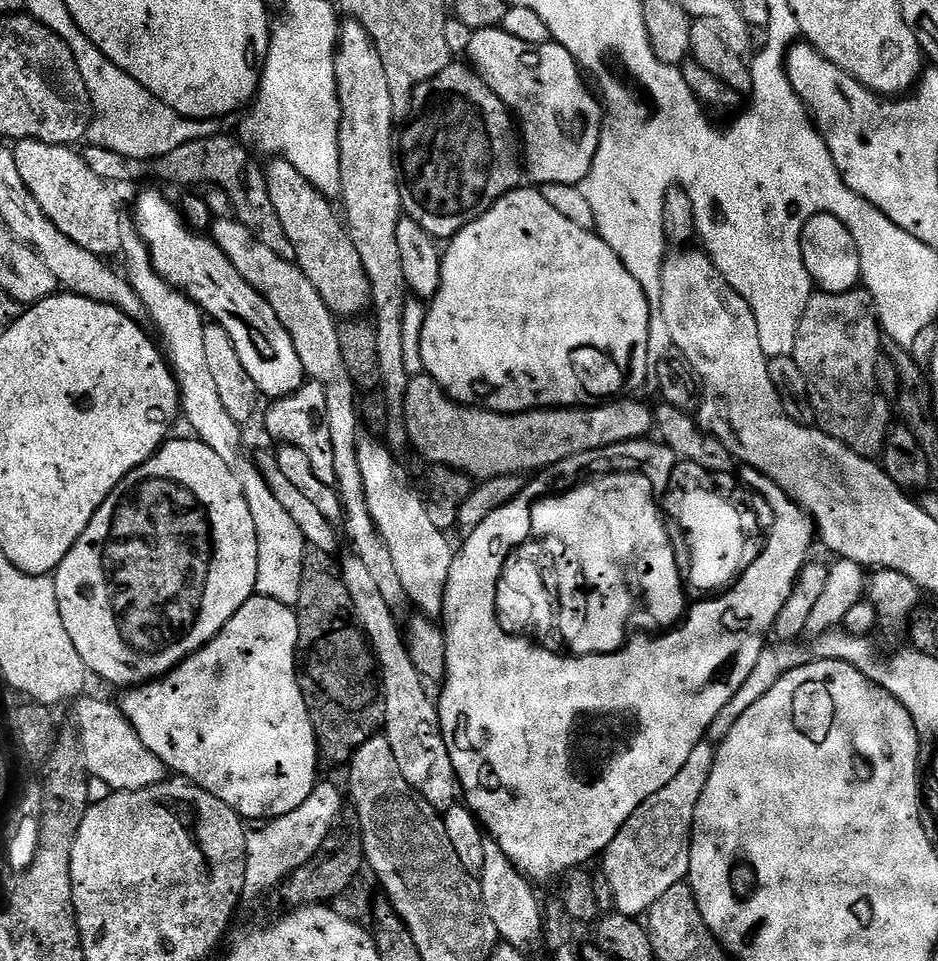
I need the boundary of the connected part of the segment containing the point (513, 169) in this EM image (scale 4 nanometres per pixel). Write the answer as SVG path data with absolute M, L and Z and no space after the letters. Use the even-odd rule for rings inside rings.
M464 62L449 64L446 70L442 70L442 74L438 74L434 79L427 80L422 86L416 88L415 94L412 95L412 109L401 127L404 129L401 132L399 129L394 140L396 167L400 178L400 202L403 211L406 213L407 219L418 222L418 226L422 226L422 230L426 230L434 238L457 236L466 225L477 220L482 214L489 212L506 193L514 191L522 184L522 148L518 143L518 132L514 127L512 113L500 101L498 94L494 94L492 87L475 70L469 67L467 63L464 63L465 65L460 63Z

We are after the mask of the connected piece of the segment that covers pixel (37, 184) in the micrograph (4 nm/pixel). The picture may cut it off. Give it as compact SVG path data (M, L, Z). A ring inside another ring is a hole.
M18 140L12 148L14 162L18 162L18 174L22 174L22 182L30 194L34 194L34 202L42 206L46 218L50 218L50 222L54 222L54 226L58 226L58 230L70 238L70 242L82 246L82 250L101 258L112 258L108 256L115 252L117 255L123 249L125 221L120 221L120 208L116 205L116 196L111 192L113 189L109 181L98 178L98 174L86 166L83 155L76 151L75 147L67 144L47 144L37 140Z

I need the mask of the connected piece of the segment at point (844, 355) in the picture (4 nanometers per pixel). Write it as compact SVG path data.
M857 286L851 292L817 291L810 297L806 310L802 310L792 351L798 370L806 378L820 431L854 450L854 454L869 458L883 453L888 429L894 424L893 405L878 390L876 364L882 358L880 340L882 332L872 307L872 295Z

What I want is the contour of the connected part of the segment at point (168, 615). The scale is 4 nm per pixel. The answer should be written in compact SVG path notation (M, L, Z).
M199 438L192 440L169 439L161 444L150 459L139 464L126 478L114 486L114 490L98 506L94 518L86 526L86 530L74 542L74 546L66 554L59 568L54 573L56 593L58 594L58 610L62 614L62 626L74 641L78 654L82 654L82 662L88 667L93 677L101 676L108 684L117 684L120 690L127 690L133 686L147 684L159 680L161 676L174 671L186 657L193 656L202 646L206 646L214 637L238 614L238 610L256 592L256 579L258 578L258 534L254 530L254 517L250 515L250 506L246 502L246 494L242 494L242 486L238 478L206 446Z

